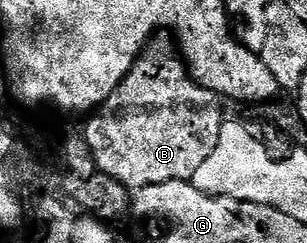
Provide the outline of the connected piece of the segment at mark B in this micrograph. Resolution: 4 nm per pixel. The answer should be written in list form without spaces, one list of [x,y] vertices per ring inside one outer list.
[[[153,36],[149,38],[147,46],[128,75],[118,84],[116,91],[87,119],[88,127],[82,138],[88,144],[88,151],[92,153],[97,171],[126,187],[186,182],[192,179],[198,168],[202,168],[202,164],[206,164],[206,156],[210,156],[210,152],[214,152],[218,144],[220,129],[226,121],[220,105],[222,102],[216,93],[198,85],[191,78],[173,39],[168,36]]]

